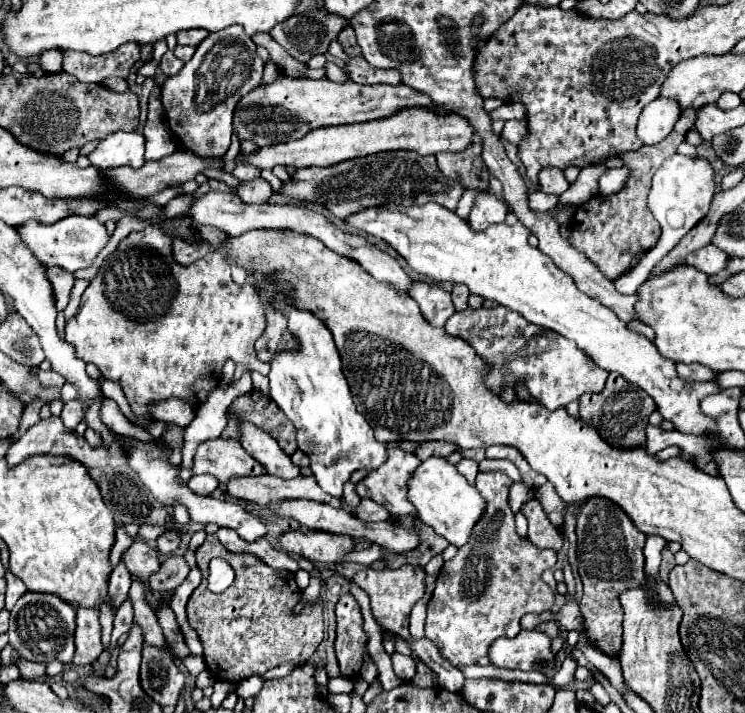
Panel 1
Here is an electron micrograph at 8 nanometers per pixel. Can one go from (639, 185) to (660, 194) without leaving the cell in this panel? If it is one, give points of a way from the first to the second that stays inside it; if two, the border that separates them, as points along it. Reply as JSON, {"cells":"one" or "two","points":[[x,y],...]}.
{"cells":"two","points":[[639,257],[642,257],[658,243],[662,233],[657,219],[655,219],[648,206],[648,196],[651,190],[653,175],[669,157],[677,153]]}

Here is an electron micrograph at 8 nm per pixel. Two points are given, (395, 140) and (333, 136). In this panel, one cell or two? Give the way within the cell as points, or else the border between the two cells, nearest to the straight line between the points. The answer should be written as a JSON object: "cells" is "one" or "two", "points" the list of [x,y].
{"cells":"one","points":[[364,137]]}

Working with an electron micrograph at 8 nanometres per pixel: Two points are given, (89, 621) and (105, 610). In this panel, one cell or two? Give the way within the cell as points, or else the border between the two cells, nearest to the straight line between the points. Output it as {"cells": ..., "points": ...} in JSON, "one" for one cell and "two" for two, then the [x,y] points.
{"cells":"two","points":[[98,608],[100,612],[99,621],[100,625],[102,626],[101,641],[103,643],[104,649]]}

